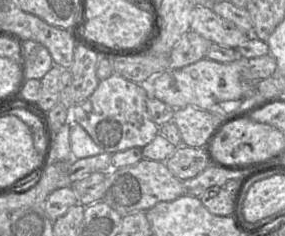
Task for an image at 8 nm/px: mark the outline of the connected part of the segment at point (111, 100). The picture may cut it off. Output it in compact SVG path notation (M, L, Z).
M113 73L99 81L93 94L71 109L71 120L81 125L93 141L105 152L124 151L129 148L143 148L159 133L147 111L148 83L136 83Z

